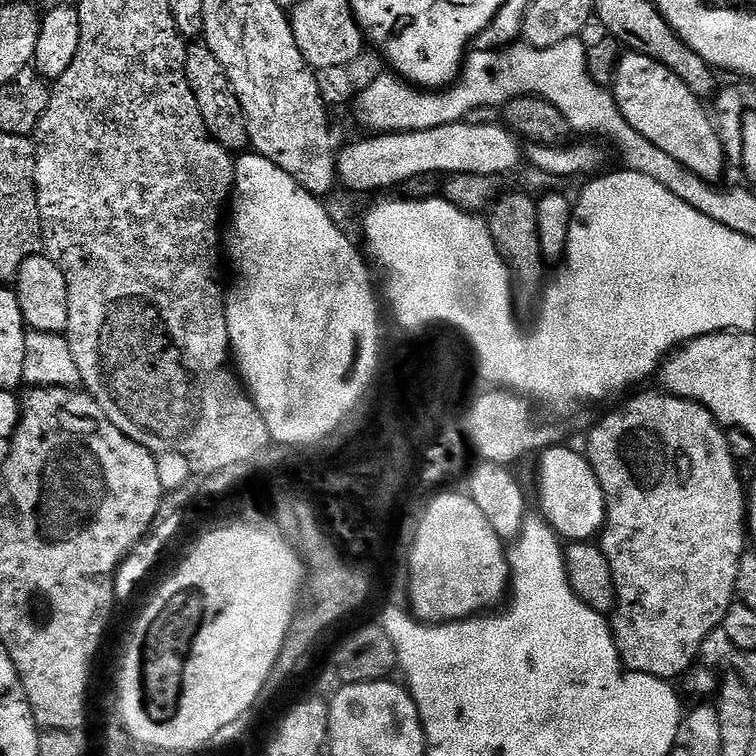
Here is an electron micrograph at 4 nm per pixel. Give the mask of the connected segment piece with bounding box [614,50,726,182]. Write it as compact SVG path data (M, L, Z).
M628 50L620 57L614 95L616 105L622 110L622 118L626 118L626 122L646 138L646 142L654 142L658 150L670 154L674 162L682 162L682 166L698 174L698 178L718 181L716 179L726 169L726 157L716 125L709 109L700 105L703 104L701 97L695 96L678 74L666 70L666 66L662 66L662 62L654 62L654 58Z

